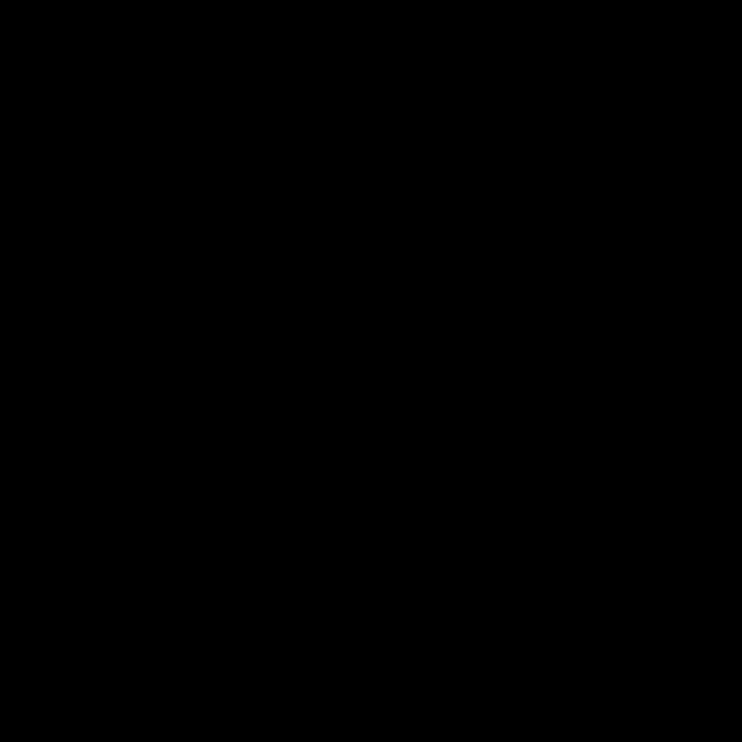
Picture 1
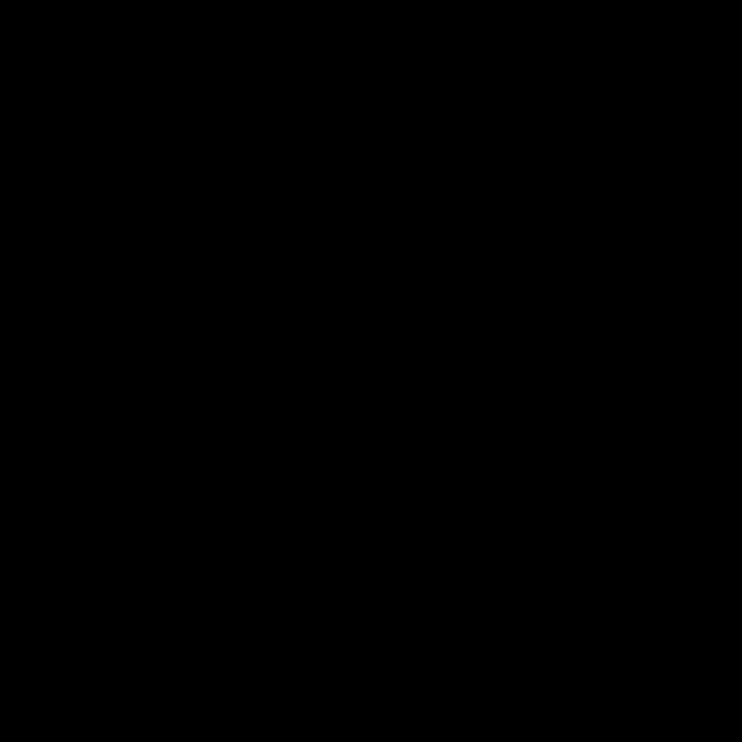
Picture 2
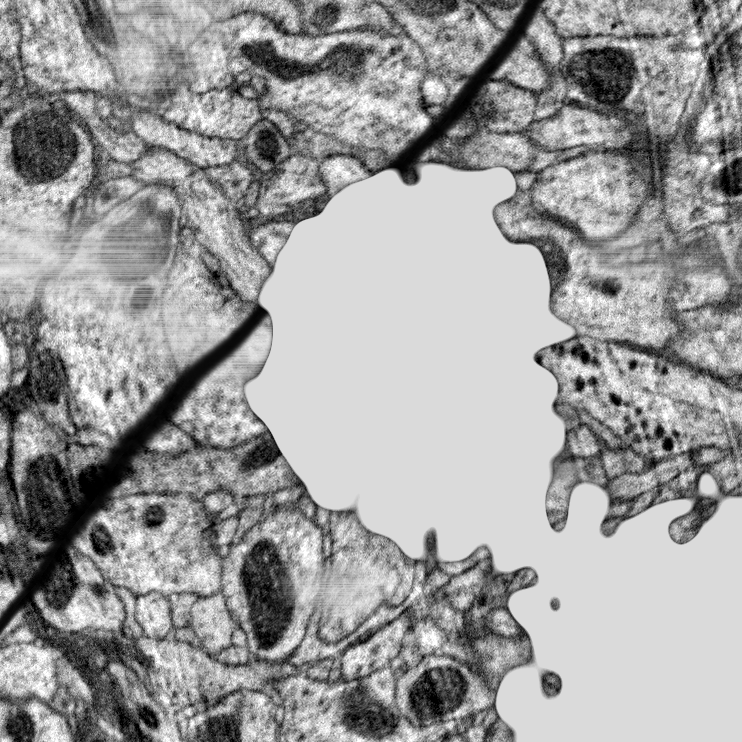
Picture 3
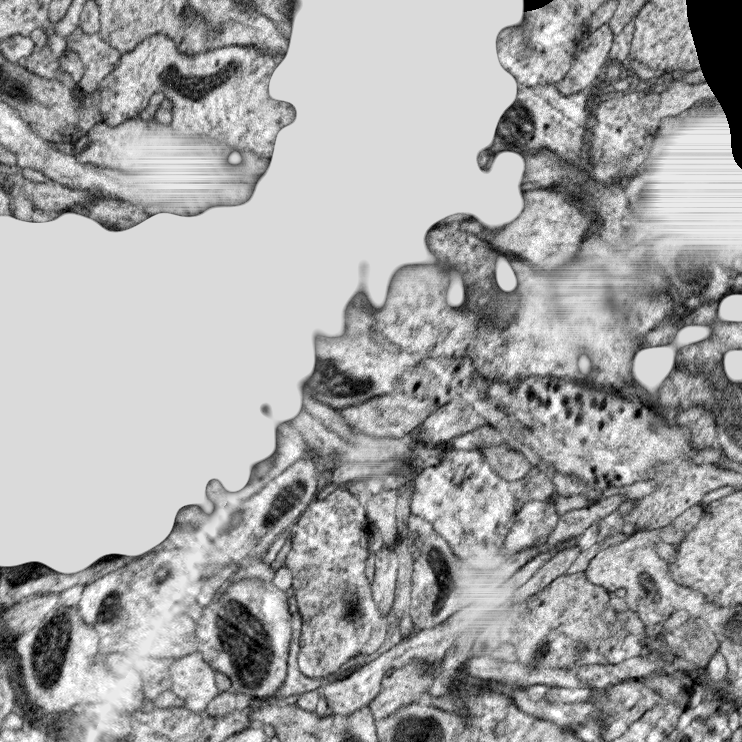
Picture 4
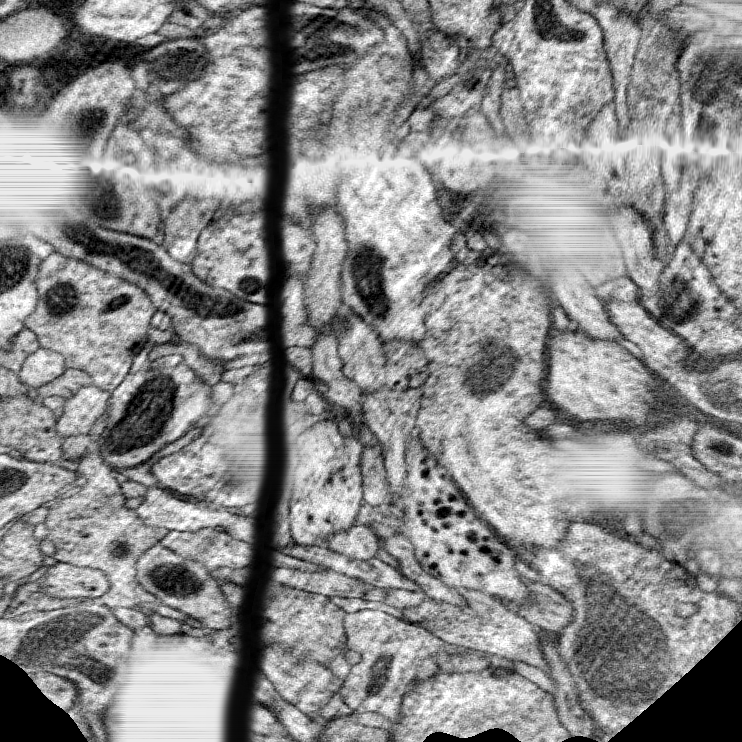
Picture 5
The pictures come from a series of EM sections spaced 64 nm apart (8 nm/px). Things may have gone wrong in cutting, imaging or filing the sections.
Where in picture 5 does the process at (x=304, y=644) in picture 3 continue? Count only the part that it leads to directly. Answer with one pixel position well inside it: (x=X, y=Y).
(x=139, y=475)

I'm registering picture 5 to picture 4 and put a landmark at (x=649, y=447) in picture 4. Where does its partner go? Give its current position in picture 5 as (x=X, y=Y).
(x=487, y=580)

